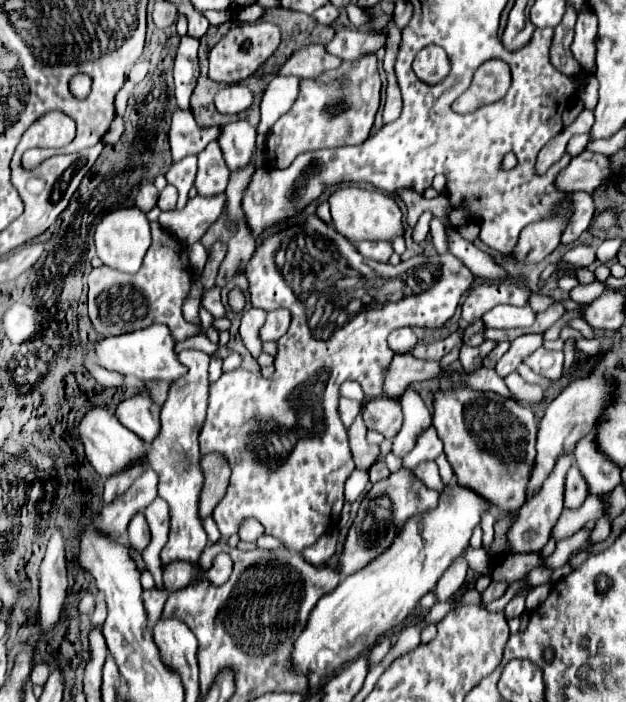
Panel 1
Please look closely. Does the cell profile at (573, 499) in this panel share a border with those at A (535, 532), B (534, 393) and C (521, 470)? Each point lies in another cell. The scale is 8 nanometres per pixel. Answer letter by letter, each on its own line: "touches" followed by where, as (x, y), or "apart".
A: touches (563, 486)
B: apart
C: apart

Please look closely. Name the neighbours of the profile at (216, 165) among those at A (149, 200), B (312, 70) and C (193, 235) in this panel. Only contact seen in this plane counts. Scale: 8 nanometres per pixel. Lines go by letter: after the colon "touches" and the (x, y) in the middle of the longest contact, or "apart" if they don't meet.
A: apart
B: apart
C: touches (211, 195)

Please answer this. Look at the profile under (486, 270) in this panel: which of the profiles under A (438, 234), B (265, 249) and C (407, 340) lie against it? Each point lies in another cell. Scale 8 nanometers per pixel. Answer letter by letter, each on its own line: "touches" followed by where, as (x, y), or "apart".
A: touches (447, 238)
B: touches (463, 263)
C: apart

